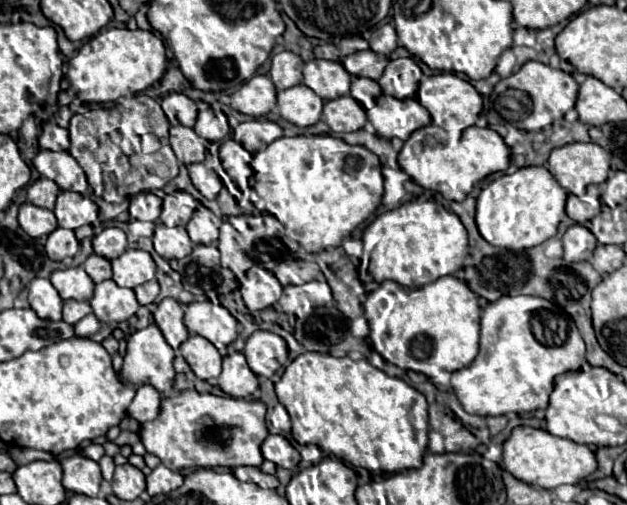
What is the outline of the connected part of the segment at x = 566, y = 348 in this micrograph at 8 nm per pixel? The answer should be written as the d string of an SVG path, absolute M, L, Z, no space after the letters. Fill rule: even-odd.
M517 295L501 297L489 303L481 315L481 341L479 355L475 361L451 375L451 387L467 413L487 415L507 415L507 413L529 413L537 409L547 409L549 395L553 391L553 381L559 373L577 371L585 361L585 343L569 315L563 313L563 329L559 329L561 311L555 303L541 297Z

